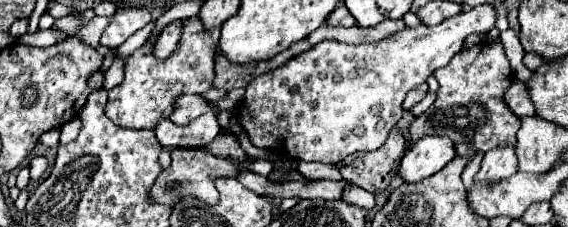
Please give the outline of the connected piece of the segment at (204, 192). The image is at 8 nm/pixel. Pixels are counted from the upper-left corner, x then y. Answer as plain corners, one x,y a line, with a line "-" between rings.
172,150
172,164
162,170
160,178
156,180
156,184
150,188
150,200
156,204
164,204
164,206
174,206
178,204
184,196
194,196
204,200
206,204
214,206
218,202
218,190
214,188
214,180
220,176
228,176
228,178
236,178
236,164
232,160
224,160
224,158
216,158
210,152
204,150

